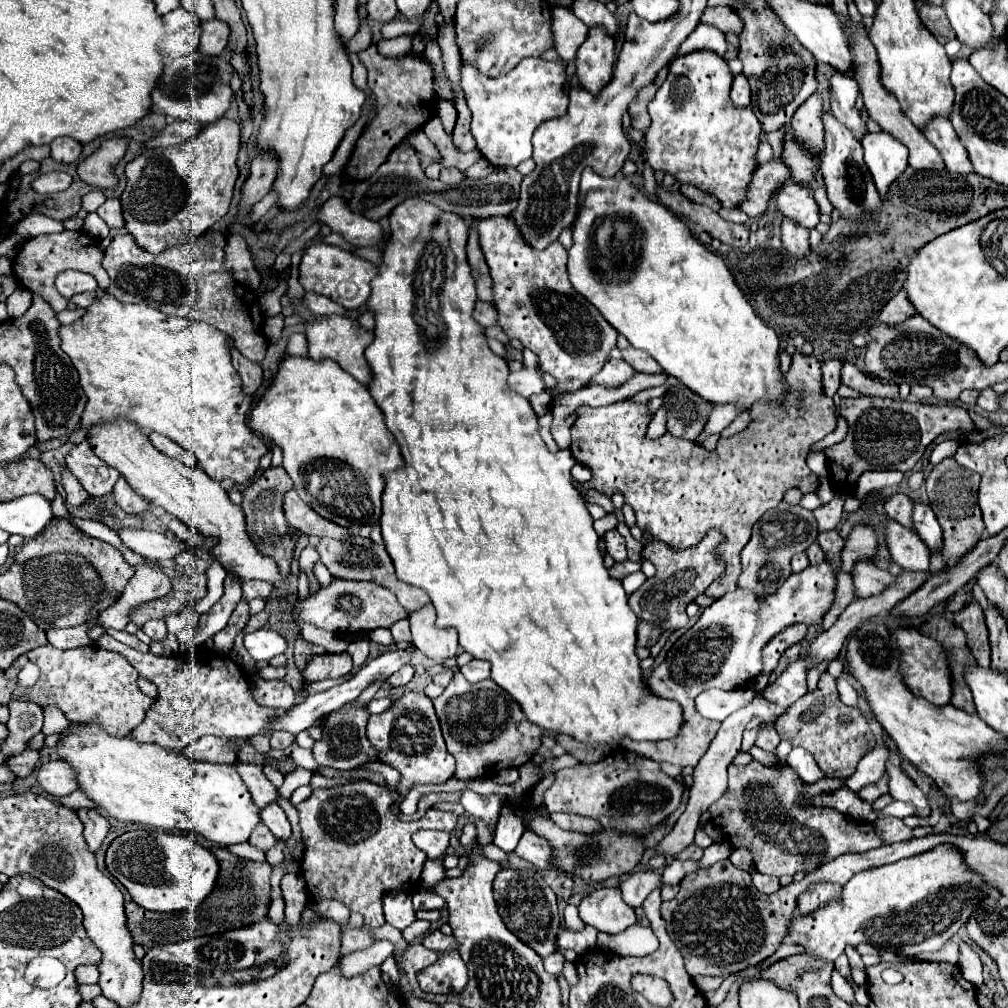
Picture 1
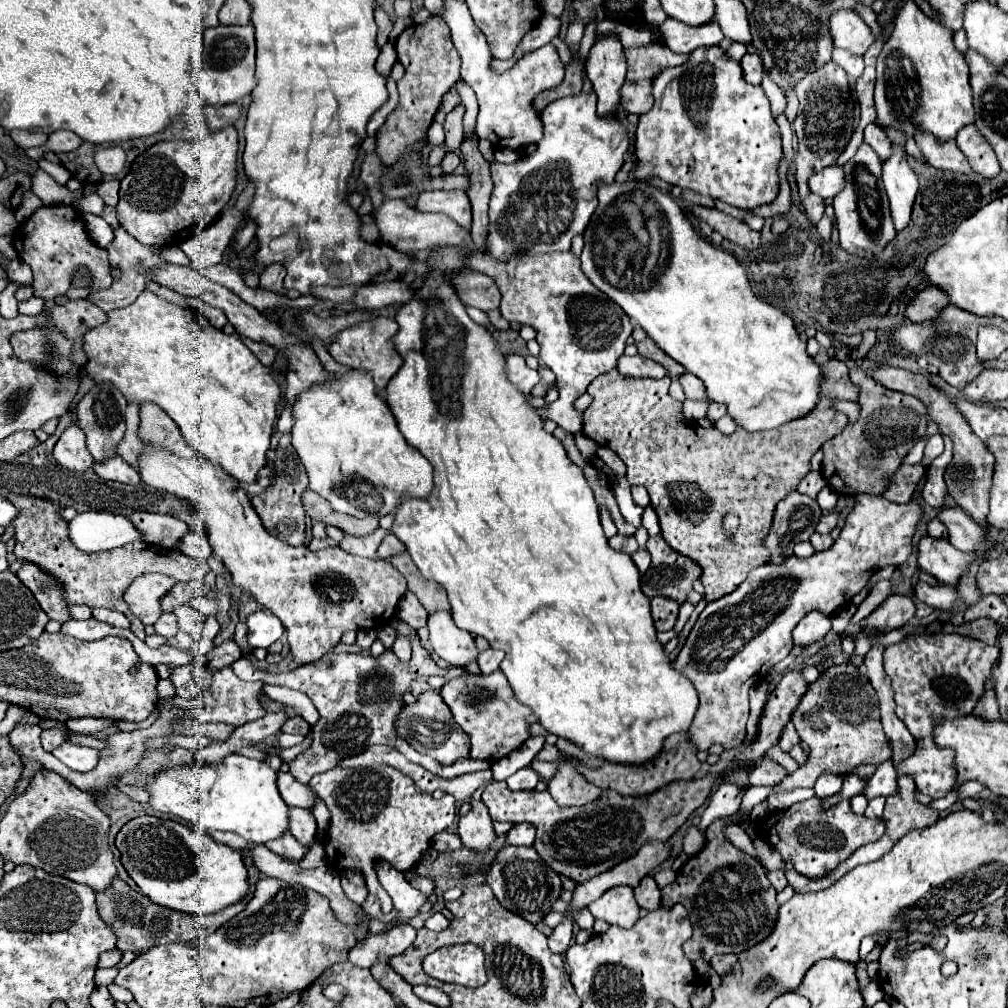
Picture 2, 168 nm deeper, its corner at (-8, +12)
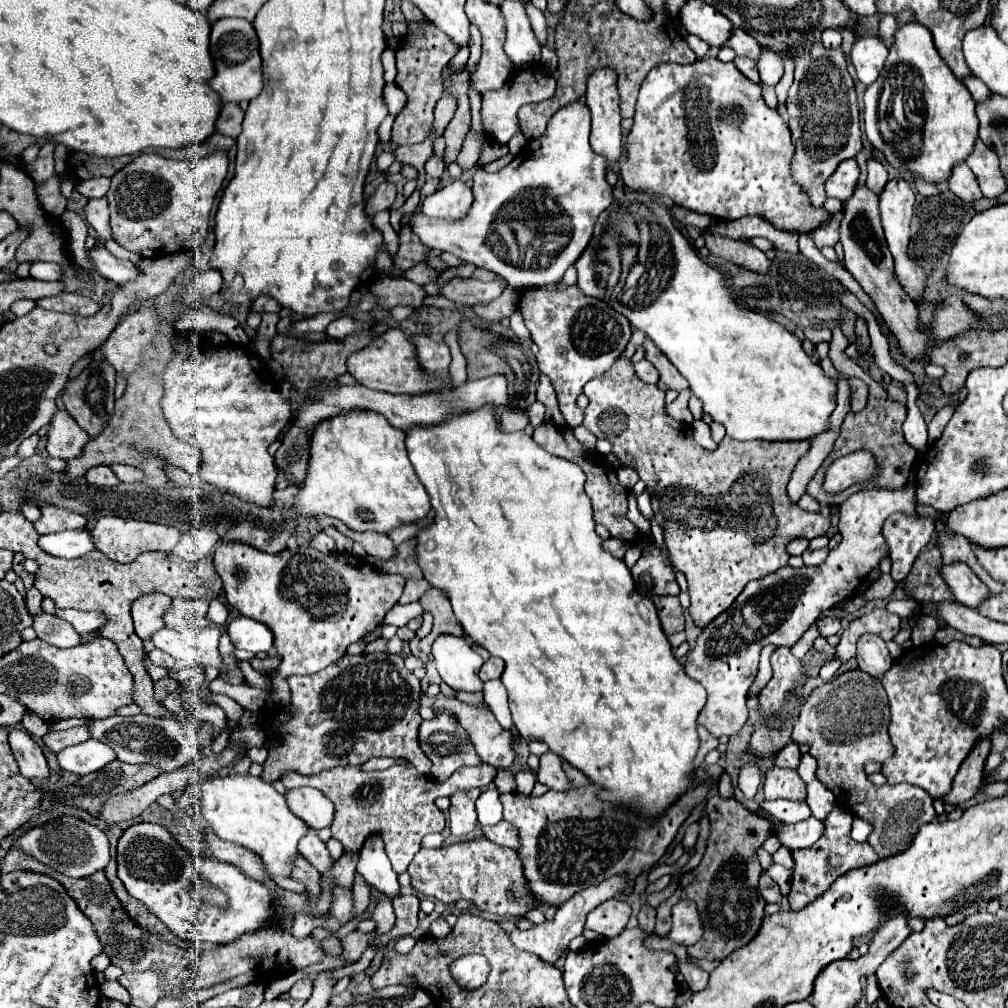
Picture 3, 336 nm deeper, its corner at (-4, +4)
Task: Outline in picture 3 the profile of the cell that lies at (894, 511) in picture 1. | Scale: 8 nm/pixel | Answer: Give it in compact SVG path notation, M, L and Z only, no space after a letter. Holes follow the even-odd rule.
M945 532L939 536L939 542L937 546L941 546L941 552L943 552L943 562L945 564L953 564L953 562L965 562L989 588L991 592L1003 592L1003 584L995 582L989 572L979 564L971 544L967 540L961 540L961 536L955 536L955 538L949 538Z

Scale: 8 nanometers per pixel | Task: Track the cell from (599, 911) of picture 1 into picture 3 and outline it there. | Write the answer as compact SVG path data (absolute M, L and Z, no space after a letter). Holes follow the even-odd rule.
M607 900L587 914L585 928L605 938L613 938L625 930L629 916L631 916L631 906L625 900Z

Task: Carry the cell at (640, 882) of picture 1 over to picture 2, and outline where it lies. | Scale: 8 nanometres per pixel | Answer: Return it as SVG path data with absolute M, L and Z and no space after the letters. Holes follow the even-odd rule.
M645 876L639 886L635 886L635 900L641 908L645 910L653 910L653 908L659 908L659 902L661 902L661 890L659 886L655 884L653 876Z

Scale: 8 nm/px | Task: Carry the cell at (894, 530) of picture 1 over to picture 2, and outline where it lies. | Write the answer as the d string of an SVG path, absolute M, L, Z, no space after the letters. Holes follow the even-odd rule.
M923 536L919 540L919 566L921 570L935 576L941 584L955 586L973 558L973 554L959 552L945 538Z

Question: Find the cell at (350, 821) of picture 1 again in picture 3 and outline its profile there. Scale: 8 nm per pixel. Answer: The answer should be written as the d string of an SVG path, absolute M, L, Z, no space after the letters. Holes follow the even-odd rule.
M395 764L383 772L363 772L359 766L337 766L331 770L323 770L315 776L303 776L295 770L287 770L285 776L281 776L281 782L285 788L289 788L289 782L303 782L305 786L313 786L335 804L331 834L333 838L341 840L345 848L359 850L367 836L381 834L393 870L399 874L407 870L413 856L421 850L421 838L431 832L441 832L445 828L445 816L435 806L435 798L451 796L451 792L463 788L489 786L495 774L495 768L483 764L475 768L459 768L455 776L447 778L445 782L437 782L431 780L431 776L421 774L417 768L405 764Z

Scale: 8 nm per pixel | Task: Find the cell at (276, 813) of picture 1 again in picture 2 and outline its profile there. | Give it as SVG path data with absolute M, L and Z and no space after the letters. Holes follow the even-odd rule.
M289 808L289 832L303 846L309 846L317 832L317 824L315 824L315 818L311 816L311 812L307 812L303 808Z

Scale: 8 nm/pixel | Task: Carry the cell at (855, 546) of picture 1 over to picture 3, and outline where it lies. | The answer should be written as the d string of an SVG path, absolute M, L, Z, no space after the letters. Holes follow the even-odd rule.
M909 484L899 490L869 488L849 496L839 506L839 532L843 540L829 552L823 564L803 568L783 566L769 576L751 580L737 596L735 606L703 628L695 648L687 654L685 664L687 676L703 684L709 694L707 704L699 714L699 724L717 738L741 730L747 720L747 690L755 680L761 648L767 644L791 648L823 612L847 602L861 580L867 578L889 552L881 534L883 520L887 520L891 512L913 512L913 496L915 488Z

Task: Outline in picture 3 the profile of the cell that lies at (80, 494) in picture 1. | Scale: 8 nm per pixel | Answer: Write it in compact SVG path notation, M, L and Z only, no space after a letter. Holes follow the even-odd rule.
M57 408L49 422L49 432L47 432L49 456L71 460L79 456L79 452L83 452L87 440L89 440L87 432L75 422L75 418L71 418L67 410Z

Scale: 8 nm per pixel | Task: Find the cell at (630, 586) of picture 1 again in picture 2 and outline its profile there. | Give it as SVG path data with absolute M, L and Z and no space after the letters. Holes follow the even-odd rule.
M641 548L641 550L639 550L639 552L635 552L631 558L633 558L633 562L635 562L635 566L639 568L639 572L641 572L641 574L649 568L651 556L649 556L649 552L647 552L647 550L643 550L643 548Z

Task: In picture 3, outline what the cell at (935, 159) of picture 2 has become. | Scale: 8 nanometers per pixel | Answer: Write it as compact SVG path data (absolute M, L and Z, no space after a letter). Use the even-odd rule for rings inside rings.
M965 162L955 166L955 172L951 174L951 180L949 180L949 188L963 202L975 202L983 196L975 174L969 170L969 166Z

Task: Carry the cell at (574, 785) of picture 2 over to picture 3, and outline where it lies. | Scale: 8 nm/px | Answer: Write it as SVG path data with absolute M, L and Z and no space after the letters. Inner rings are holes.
M545 752L541 756L539 762L539 770L537 770L537 780L545 786L549 786L551 790L567 790L571 788L563 768L561 768L561 758L555 752Z

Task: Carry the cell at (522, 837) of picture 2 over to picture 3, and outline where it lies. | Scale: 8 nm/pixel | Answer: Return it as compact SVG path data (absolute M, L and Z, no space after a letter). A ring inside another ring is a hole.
M501 820L495 826L483 826L481 832L483 832L483 836L487 840L491 840L491 842L495 842L499 846L507 846L507 848L513 848L513 850L519 848L519 836L517 836L515 828L505 820Z

